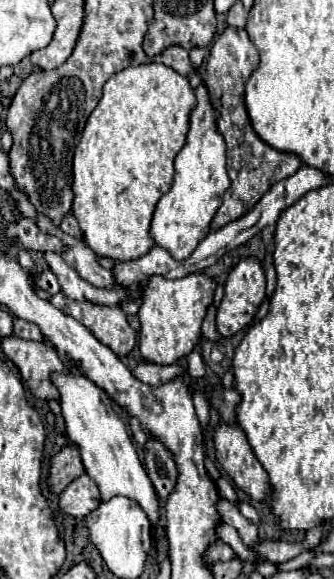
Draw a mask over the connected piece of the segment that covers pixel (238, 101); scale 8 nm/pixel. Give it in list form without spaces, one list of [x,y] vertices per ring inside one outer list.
[[[225,28],[225,32],[215,40],[211,48],[211,56],[207,62],[205,72],[205,86],[209,90],[209,98],[213,108],[217,110],[217,130],[225,138],[227,144],[227,174],[231,178],[231,186],[223,196],[223,204],[217,210],[211,230],[219,230],[225,224],[245,216],[273,186],[275,180],[289,178],[301,168],[301,160],[289,152],[275,152],[271,150],[251,128],[247,108],[245,108],[245,82],[251,72],[259,64],[259,52],[255,44],[249,40],[245,30],[239,28]]]

